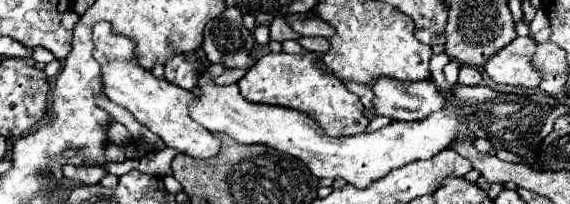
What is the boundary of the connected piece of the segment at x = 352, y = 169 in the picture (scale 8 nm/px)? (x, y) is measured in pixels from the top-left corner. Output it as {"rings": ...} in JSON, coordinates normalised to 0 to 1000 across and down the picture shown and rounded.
{"rings":[[[351,373],[347,422],[354,431],[354,471],[344,480],[340,510],[333,510],[333,569],[354,608],[361,637],[368,647],[386,647],[386,657],[400,657],[404,676],[411,676],[421,706],[463,706],[470,725],[481,725],[488,745],[519,765],[523,784],[530,784],[558,873],[604,873],[614,902],[625,902],[628,922],[642,922],[653,882],[663,882],[667,863],[677,863],[684,833],[702,824],[716,799],[730,784],[754,779],[765,765],[768,745],[789,725],[804,676],[811,676],[818,657],[814,637],[814,578],[807,559],[804,520],[779,520],[768,549],[758,549],[751,578],[737,588],[737,598],[684,598],[674,627],[660,637],[660,647],[635,647],[625,667],[600,667],[600,676],[582,676],[572,667],[565,618],[547,588],[544,569],[533,569],[533,549],[523,539],[509,539],[509,529],[495,529],[495,520],[460,520],[460,510],[442,510],[435,490],[428,490],[428,471],[418,451],[418,422],[379,422],[372,412],[372,392]]]}

